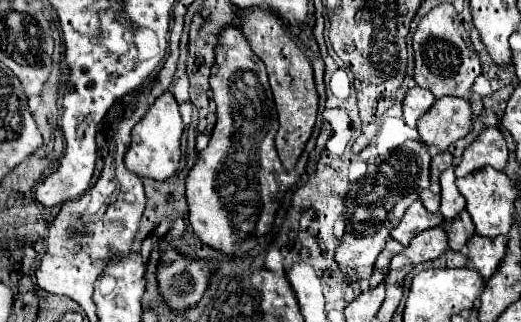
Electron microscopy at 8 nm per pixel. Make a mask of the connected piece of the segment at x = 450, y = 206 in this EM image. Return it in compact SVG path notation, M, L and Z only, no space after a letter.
M450 165L448 169L444 169L444 173L440 175L440 187L442 187L442 205L440 205L440 213L444 215L444 219L452 219L456 217L466 201L462 197L462 193L456 187L456 175L454 175L454 165Z

